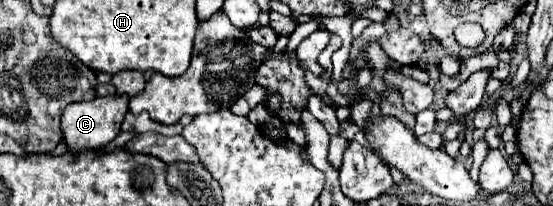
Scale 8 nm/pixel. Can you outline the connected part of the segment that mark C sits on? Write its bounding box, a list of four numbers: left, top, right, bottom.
[62,94,130,152]

